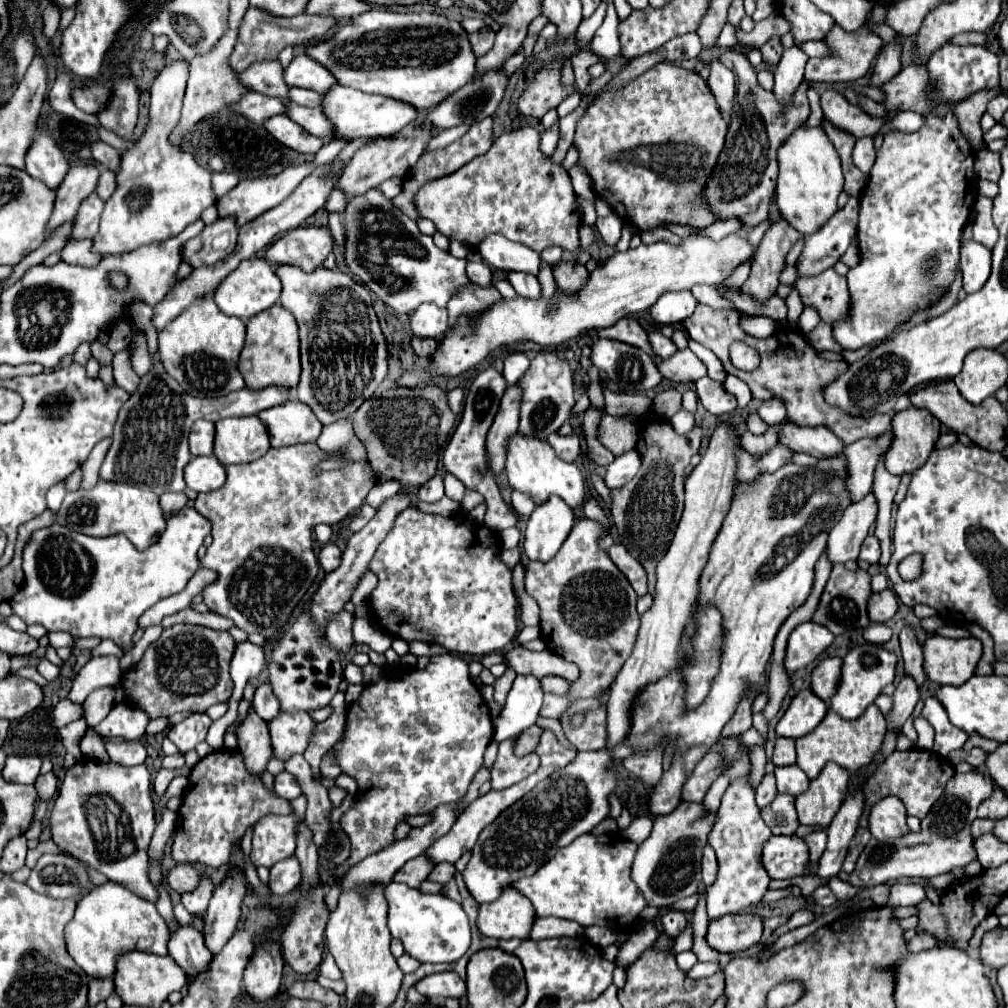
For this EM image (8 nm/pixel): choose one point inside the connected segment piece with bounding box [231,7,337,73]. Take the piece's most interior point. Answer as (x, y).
(267, 35)

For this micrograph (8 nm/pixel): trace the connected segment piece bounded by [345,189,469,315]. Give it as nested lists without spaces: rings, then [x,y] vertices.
[[[379,189],[369,191],[359,199],[351,199],[351,203],[347,203],[345,209],[345,219],[347,219],[345,261],[349,269],[395,313],[411,315],[423,303],[435,303],[437,307],[445,309],[449,299],[457,293],[457,289],[469,283],[469,277],[465,273],[465,259],[457,259],[451,253],[435,247],[433,239],[423,235],[417,229],[417,223],[403,215],[389,199],[383,199],[383,193]]]

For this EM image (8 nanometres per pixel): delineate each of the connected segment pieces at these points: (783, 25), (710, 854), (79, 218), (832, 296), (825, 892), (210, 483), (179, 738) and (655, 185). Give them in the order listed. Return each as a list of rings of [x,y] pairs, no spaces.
[[[775,13],[771,17],[767,17],[767,19],[763,19],[761,23],[757,23],[751,33],[743,33],[741,29],[737,29],[739,41],[743,41],[747,45],[751,41],[751,45],[759,45],[759,47],[767,39],[771,39],[773,35],[785,35],[785,33],[789,33],[789,23],[785,19],[779,19],[779,15],[775,15]]]
[[[707,845],[705,851],[703,851],[703,883],[705,883],[707,887],[709,887],[711,883],[715,883],[717,871],[719,871],[719,865],[717,865],[715,851]]]
[[[93,191],[87,199],[83,199],[77,215],[73,217],[73,229],[71,235],[65,239],[65,243],[73,239],[93,239],[99,229],[101,211],[103,211],[103,201],[97,197],[97,191]]]
[[[827,269],[815,279],[799,279],[795,289],[799,291],[803,305],[817,309],[819,317],[827,325],[833,327],[835,323],[849,319],[851,295],[847,279],[835,273],[835,269]]]
[[[817,887],[817,889],[811,893],[811,897],[813,897],[815,905],[825,907],[825,909],[829,909],[829,907],[833,907],[833,905],[837,903],[837,899],[835,899],[835,895],[829,891],[829,887]]]
[[[193,457],[185,467],[185,483],[197,493],[215,491],[225,483],[225,467],[217,457]]]
[[[193,713],[185,721],[173,725],[169,729],[167,737],[177,745],[177,749],[181,753],[187,753],[187,751],[193,751],[199,743],[205,741],[209,725],[211,725],[211,719],[209,719],[207,713]]]
[[[657,63],[627,87],[603,93],[595,99],[585,117],[577,123],[575,145],[579,149],[579,163],[593,179],[595,193],[605,199],[623,221],[635,225],[639,231],[649,231],[665,223],[703,229],[719,221],[719,215],[707,207],[703,191],[723,151],[727,129],[729,123],[721,115],[707,81],[671,63]]]

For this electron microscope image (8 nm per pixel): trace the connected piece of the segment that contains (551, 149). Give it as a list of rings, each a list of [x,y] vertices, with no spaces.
[[[559,121],[555,125],[551,125],[547,131],[543,131],[541,135],[541,151],[545,155],[553,155],[557,149],[557,141],[559,141]]]

